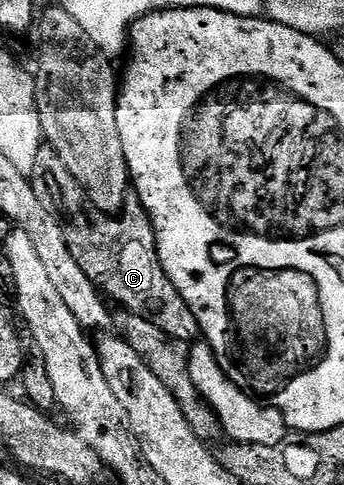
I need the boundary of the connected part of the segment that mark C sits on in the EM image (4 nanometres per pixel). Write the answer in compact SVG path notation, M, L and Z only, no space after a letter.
M43 144L40 152L36 152L36 168L32 168L28 177L36 199L62 223L64 239L76 263L107 299L115 298L121 309L152 320L156 328L182 342L190 344L199 337L198 321L192 316L192 308L188 308L184 296L180 296L176 284L168 280L160 264L158 237L142 205L134 200L127 201L119 218L109 218L105 209L92 205L72 172L64 168L64 160L60 160L49 144Z

